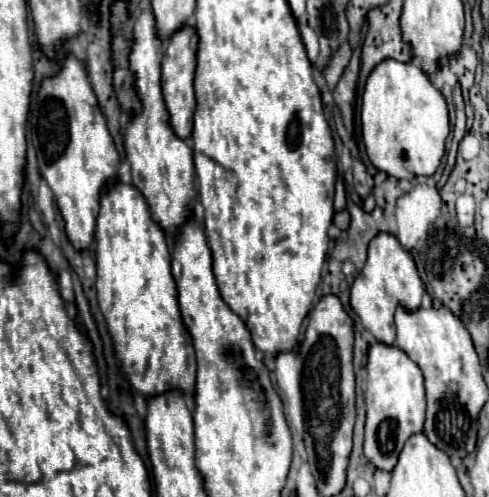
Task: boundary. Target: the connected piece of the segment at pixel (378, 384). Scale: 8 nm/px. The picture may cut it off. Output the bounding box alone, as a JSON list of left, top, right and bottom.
[364,342,426,472]

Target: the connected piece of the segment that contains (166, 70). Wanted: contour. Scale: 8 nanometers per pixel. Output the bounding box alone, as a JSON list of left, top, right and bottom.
[162,26,198,140]

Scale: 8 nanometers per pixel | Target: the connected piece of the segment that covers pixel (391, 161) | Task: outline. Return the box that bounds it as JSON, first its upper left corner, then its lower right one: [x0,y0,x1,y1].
[362,60,448,180]

